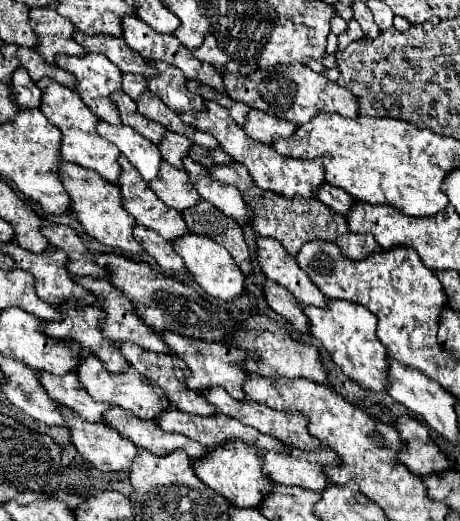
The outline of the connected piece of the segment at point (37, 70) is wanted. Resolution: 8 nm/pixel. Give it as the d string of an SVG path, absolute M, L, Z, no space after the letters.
M18 47L16 59L20 61L20 65L28 71L28 75L32 79L50 77L50 79L58 81L60 85L64 85L68 89L74 87L74 77L70 77L70 73L66 73L64 69L58 69L56 65L50 65L50 63L42 61L42 57L34 49L30 49L30 47Z

